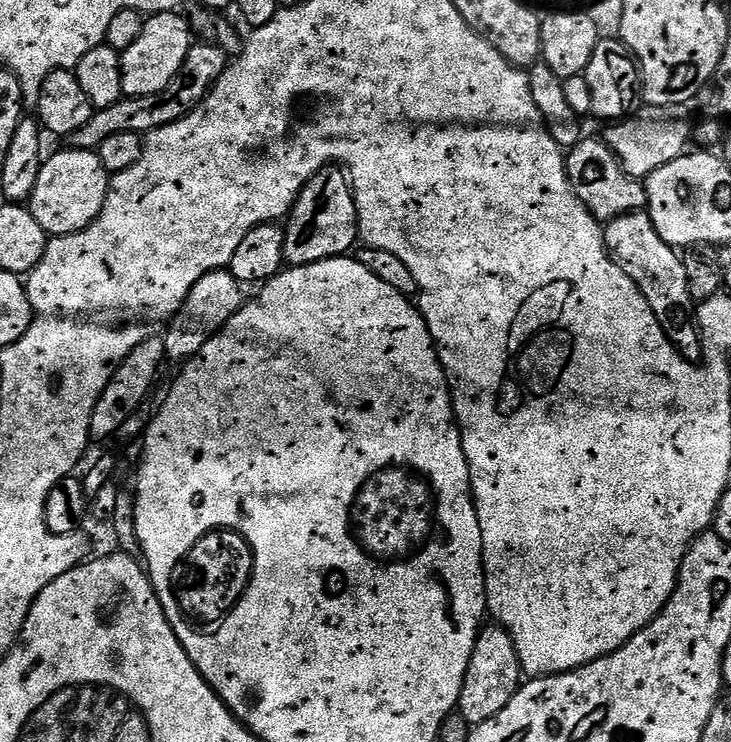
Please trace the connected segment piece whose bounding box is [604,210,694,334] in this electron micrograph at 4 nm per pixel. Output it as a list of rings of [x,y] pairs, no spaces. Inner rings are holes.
[[[647,211],[627,212],[615,220],[607,221],[604,228],[604,243],[609,253],[630,274],[630,278],[642,290],[646,302],[650,302],[650,310],[660,319],[664,331],[669,334],[680,332],[694,320],[694,301],[688,293],[686,266],[681,253],[666,243],[652,225]]]

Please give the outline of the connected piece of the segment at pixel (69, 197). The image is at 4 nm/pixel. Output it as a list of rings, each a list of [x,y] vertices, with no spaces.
[[[68,146],[65,152],[56,152],[40,165],[38,182],[32,191],[30,210],[49,237],[69,236],[83,232],[100,216],[106,202],[110,174],[104,169],[95,151]]]

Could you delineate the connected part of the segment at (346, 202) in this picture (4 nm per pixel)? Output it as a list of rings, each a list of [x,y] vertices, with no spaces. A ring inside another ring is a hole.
[[[340,166],[323,168],[300,191],[284,228],[284,263],[288,266],[297,264],[313,264],[326,258],[343,256],[353,251],[358,240],[358,217],[356,215],[356,199],[352,196],[352,186],[348,183],[347,175]]]

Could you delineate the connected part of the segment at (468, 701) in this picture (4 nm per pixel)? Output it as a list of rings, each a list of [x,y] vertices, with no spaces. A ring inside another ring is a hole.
[[[489,623],[487,626],[481,627],[460,691],[458,712],[461,712],[472,726],[494,718],[494,714],[498,714],[498,710],[502,710],[506,706],[506,702],[510,702],[510,698],[522,683],[520,655],[512,640],[512,633],[499,623],[492,623],[492,625]]]

